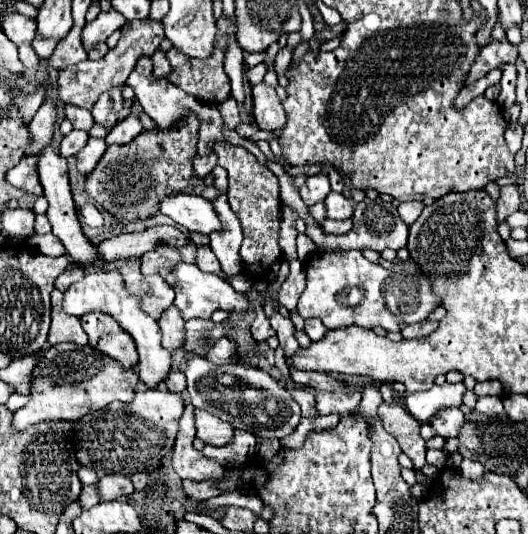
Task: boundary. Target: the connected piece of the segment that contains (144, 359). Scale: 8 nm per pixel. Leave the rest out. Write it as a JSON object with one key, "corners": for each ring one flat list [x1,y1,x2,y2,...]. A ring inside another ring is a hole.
{"corners":[[115,269,105,271,105,273,91,273,85,275,79,283,71,285,65,291,65,299,63,299,63,311,75,317,83,317,87,311,103,311,107,315,111,315,137,343,137,351,139,351,139,377,141,383,147,389,159,389,159,385,167,379,167,375,171,373,171,353,163,347,159,347,159,327,157,321,151,319,147,313,143,313,139,309,139,299,133,297,131,293,127,293,127,287,123,283,123,275]]}

